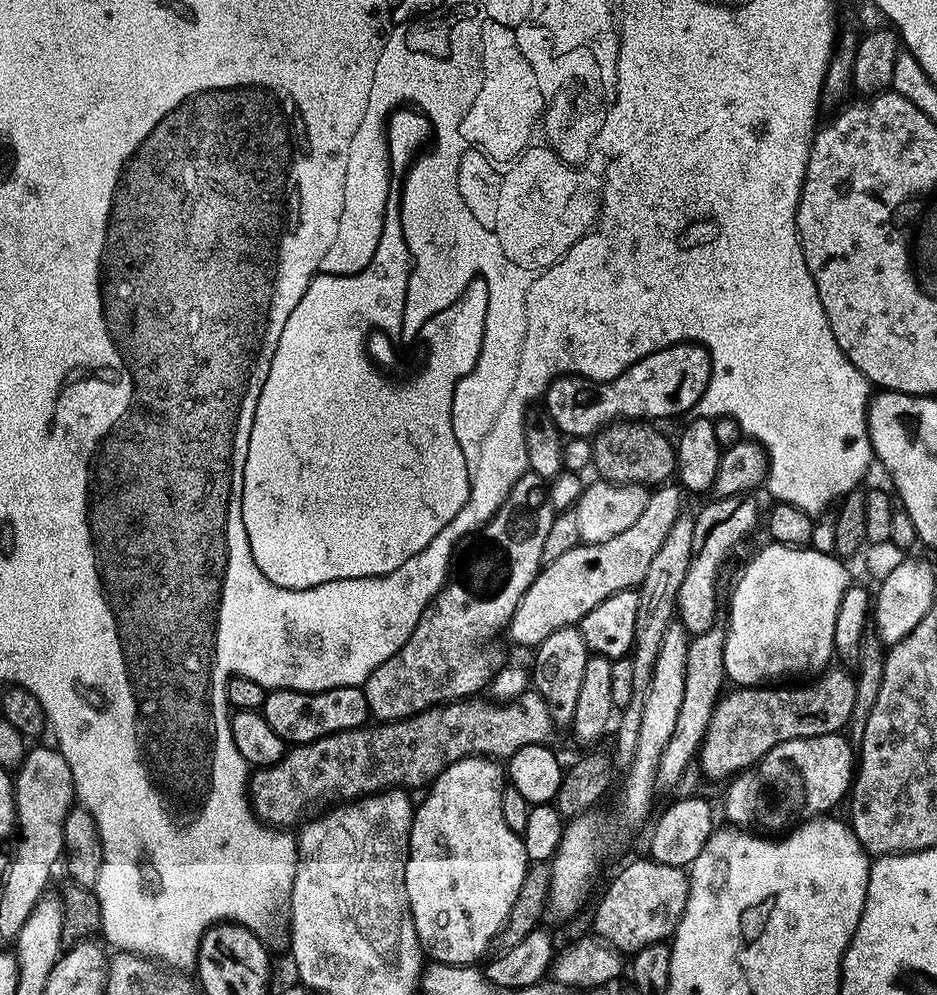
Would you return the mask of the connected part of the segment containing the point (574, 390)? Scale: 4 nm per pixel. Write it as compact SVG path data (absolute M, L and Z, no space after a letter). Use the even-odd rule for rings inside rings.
M685 342L683 344L671 344L668 348L658 350L654 354L650 354L646 358L642 358L638 362L629 364L627 370L617 375L612 381L608 383L593 383L591 386L589 381L580 378L577 379L575 375L563 374L557 376L549 383L546 391L546 399L548 398L548 406L546 406L546 413L553 422L556 424L558 430L563 433L565 437L587 437L591 438L600 431L601 428L605 427L609 422L615 422L619 419L631 420L633 422L660 422L663 416L680 416L683 412L688 412L693 407L694 409L699 405L700 399L704 396L704 391L708 389L708 383L712 377L712 356L708 352L707 348L703 344L693 344L691 342Z

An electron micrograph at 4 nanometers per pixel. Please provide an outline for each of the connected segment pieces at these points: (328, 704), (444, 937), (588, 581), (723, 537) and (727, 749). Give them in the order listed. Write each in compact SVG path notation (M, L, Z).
M338 686L321 692L300 692L297 688L277 687L264 698L262 714L270 726L289 745L309 744L318 738L365 727L370 713L366 694L360 686Z
M483 756L454 762L432 781L428 797L421 804L419 801L412 818L404 881L421 949L427 955L429 952L433 961L475 965L503 928L530 867L521 833L508 829L502 818L506 772L496 764L495 759Z
M667 484L657 487L649 495L641 517L634 522L634 526L622 530L622 534L614 534L614 538L597 544L580 542L554 561L545 563L526 594L522 594L512 621L508 623L506 636L524 648L535 649L559 628L579 625L583 616L594 610L600 602L605 602L606 598L639 586L660 544L681 513L681 489L675 486Z
M741 494L720 499L712 498L708 505L695 513L693 550L689 570L678 590L678 616L685 632L697 634L710 631L716 621L716 583L720 580L720 567L728 560L728 555L740 544L740 539L748 532L752 519L756 516L755 495Z
M837 666L829 667L827 670L819 673L815 677L813 684L804 684L801 688L780 688L784 686L736 686L731 690L732 693L721 695L716 707L713 710L712 717L709 720L707 735L704 737L702 745L700 745L698 753L698 764L700 768L712 780L727 779L735 774L744 771L745 768L751 767L756 761L760 761L768 752L779 749L782 742L787 740L811 740L814 736L822 734L834 734L835 732L843 733L844 727L848 724L848 719L853 719L856 710L856 677L852 672L848 673L844 668L836 668Z

